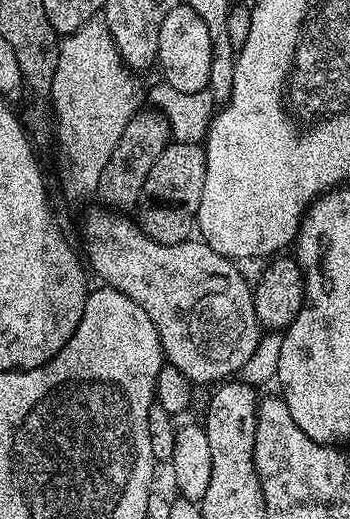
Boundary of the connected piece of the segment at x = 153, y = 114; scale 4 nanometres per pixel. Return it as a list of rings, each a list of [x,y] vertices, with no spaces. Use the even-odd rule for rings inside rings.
[[[157,108],[139,109],[132,120],[128,120],[128,128],[124,128],[108,164],[104,164],[97,193],[106,197],[105,205],[122,212],[129,211],[129,206],[130,209],[137,207],[144,180],[148,180],[148,172],[152,172],[152,164],[156,164],[160,152],[164,152],[171,141],[170,124],[165,115]]]

